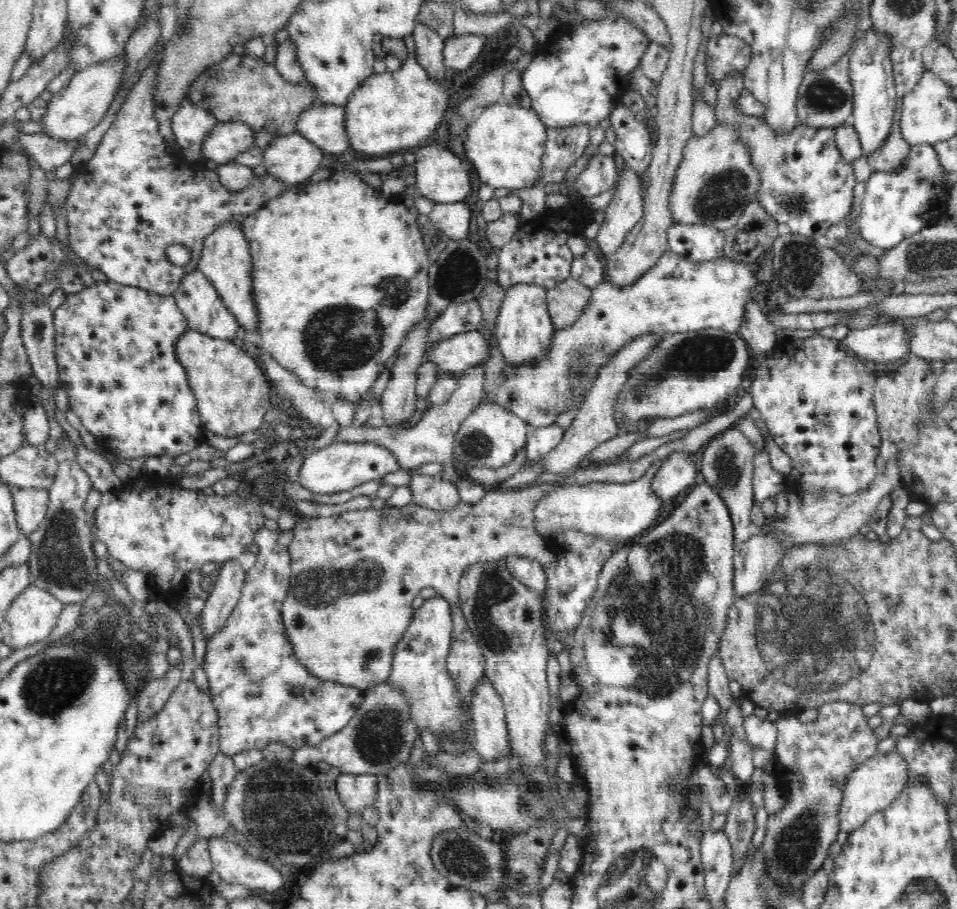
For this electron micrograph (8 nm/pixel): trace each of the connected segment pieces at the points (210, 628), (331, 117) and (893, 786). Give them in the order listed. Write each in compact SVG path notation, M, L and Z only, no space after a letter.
M226 560L219 565L218 577L214 578L214 588L205 602L199 620L204 638L210 638L220 628L224 628L226 618L233 612L241 598L246 571L237 561Z
M328 103L315 105L302 112L295 132L304 135L326 153L338 154L351 149L345 121L343 106Z
M896 750L888 754L877 755L866 760L850 773L843 790L843 797L839 808L839 821L842 832L851 833L860 828L876 812L888 808L907 784L908 765L904 757Z

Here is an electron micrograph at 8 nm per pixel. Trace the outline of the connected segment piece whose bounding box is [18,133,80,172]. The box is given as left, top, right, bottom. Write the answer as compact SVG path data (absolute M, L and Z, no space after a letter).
M22 134L18 143L26 149L30 157L34 157L43 171L54 171L62 164L70 161L74 150L78 148L77 140L56 140L48 135Z

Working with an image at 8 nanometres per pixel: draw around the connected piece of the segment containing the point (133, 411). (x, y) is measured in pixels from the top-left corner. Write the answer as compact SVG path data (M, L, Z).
M107 280L106 282L96 281L94 286L86 286L78 294L68 294L65 301L54 310L55 326L55 359L57 360L59 372L59 387L66 388L69 406L80 418L84 428L92 434L100 450L107 451L115 457L124 459L138 459L139 457L161 457L168 456L176 459L186 452L190 452L199 444L207 442L204 434L205 425L198 414L197 400L194 391L188 384L188 373L176 357L176 340L189 329L188 321L183 312L178 308L173 295L160 296L153 292L146 292L141 288L124 286Z

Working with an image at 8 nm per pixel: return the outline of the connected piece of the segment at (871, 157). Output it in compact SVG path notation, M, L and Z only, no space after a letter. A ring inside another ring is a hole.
M894 122L886 142L882 142L882 146L876 152L863 154L863 156L866 157L868 165L875 171L894 172L896 168L900 168L906 162L910 148L911 144L901 134L899 123Z

